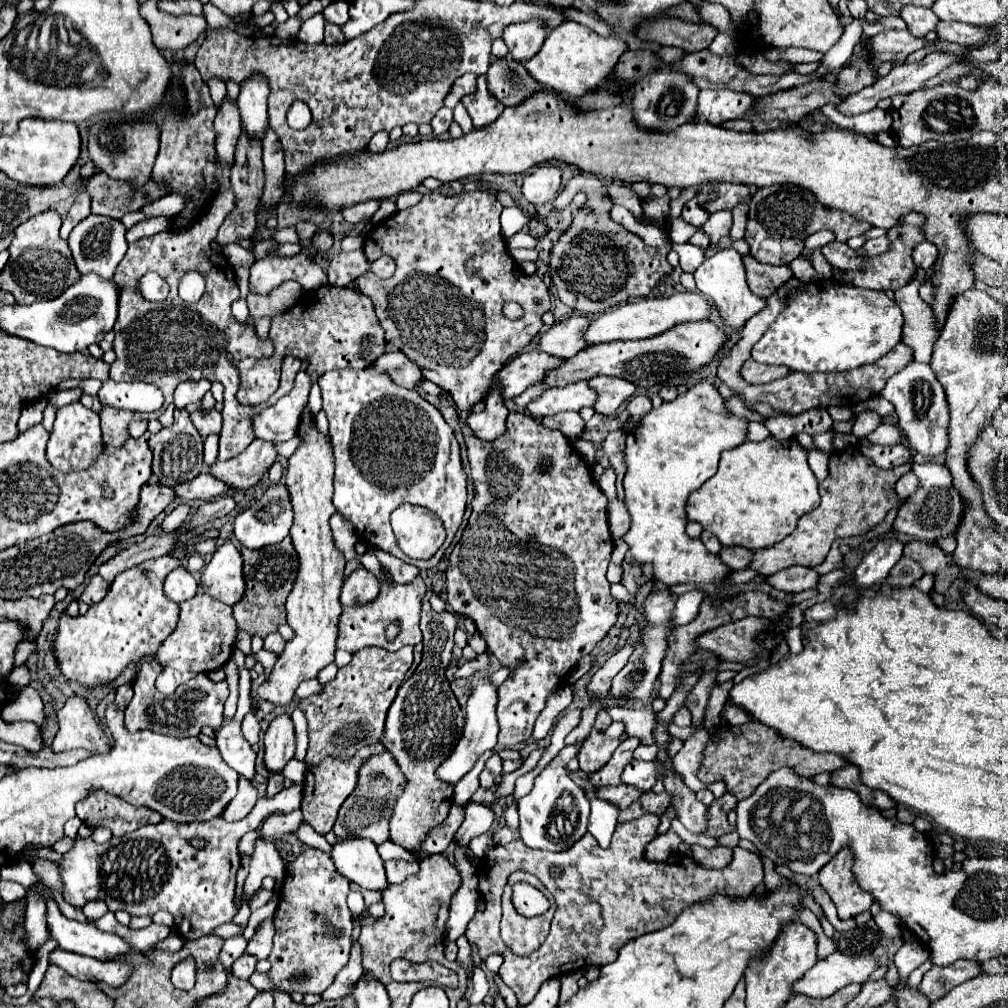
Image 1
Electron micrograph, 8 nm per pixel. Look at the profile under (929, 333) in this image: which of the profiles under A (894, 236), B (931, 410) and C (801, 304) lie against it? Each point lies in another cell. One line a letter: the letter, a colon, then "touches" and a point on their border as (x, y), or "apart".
A: touches (904, 286)
B: touches (921, 362)
C: touches (902, 315)

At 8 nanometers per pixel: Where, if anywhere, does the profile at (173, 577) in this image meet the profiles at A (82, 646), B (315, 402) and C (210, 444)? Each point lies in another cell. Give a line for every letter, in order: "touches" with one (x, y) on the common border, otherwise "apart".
A: touches (173, 569)
B: apart
C: apart

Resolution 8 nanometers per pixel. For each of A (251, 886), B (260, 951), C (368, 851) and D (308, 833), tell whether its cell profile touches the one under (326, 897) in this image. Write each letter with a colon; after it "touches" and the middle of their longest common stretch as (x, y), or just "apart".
A: touches (284, 875)
B: touches (272, 937)
C: touches (340, 873)
D: touches (317, 848)

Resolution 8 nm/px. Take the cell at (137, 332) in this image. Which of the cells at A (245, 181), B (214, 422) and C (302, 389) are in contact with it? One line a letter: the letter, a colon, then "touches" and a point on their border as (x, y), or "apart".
A: touches (227, 213)
B: touches (221, 423)
C: touches (274, 402)

